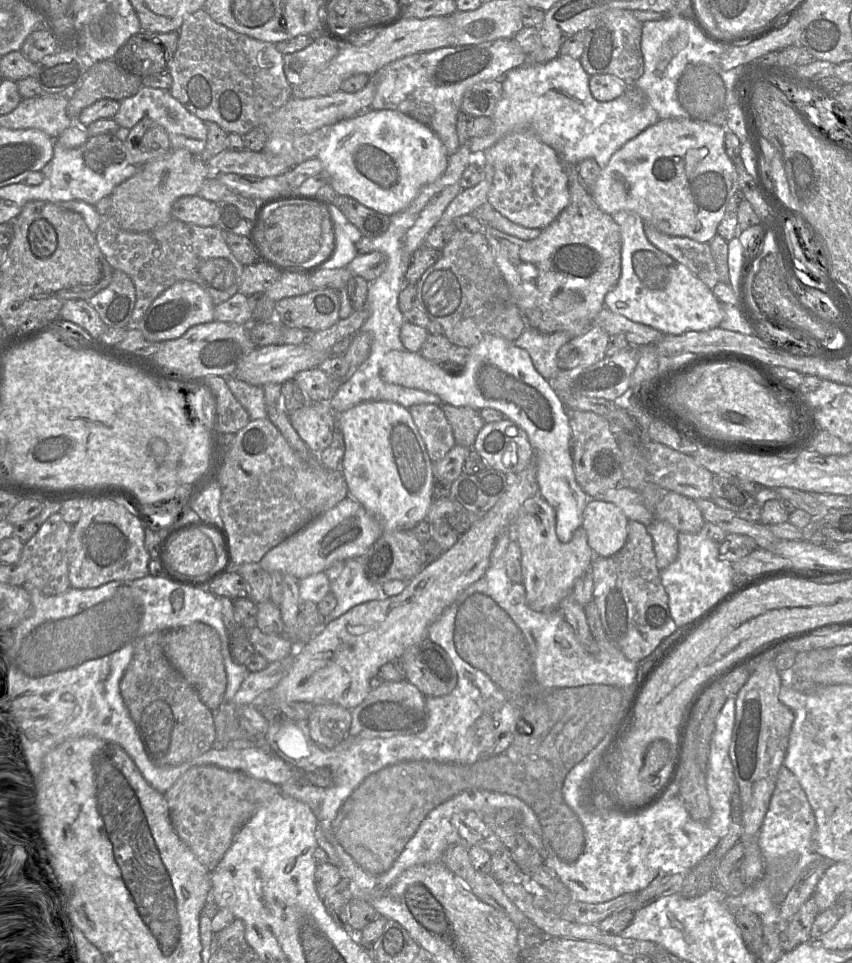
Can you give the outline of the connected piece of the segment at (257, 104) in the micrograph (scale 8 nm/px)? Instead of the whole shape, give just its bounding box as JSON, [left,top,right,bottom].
[168,9,293,136]

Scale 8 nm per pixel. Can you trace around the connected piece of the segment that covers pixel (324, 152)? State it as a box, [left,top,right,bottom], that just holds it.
[316,108,448,216]

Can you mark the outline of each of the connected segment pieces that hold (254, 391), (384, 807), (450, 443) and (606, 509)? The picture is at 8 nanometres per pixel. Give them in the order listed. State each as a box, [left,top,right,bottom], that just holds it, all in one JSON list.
[[223,375,268,421],[266,526,738,903],[409,404,456,463],[582,499,628,556]]

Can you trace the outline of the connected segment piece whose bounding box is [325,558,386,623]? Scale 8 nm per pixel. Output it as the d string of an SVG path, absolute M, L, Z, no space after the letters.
M361 558L345 561L341 574L330 584L330 592L337 599L337 605L325 617L326 623L340 617L356 605L386 597L381 587L368 579Z

